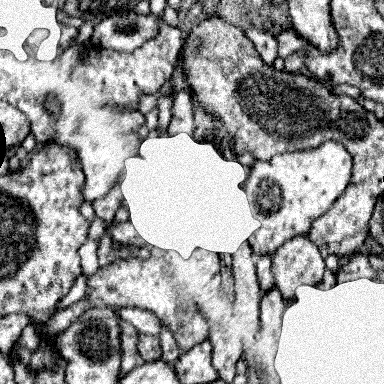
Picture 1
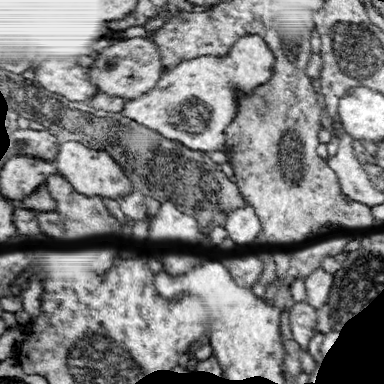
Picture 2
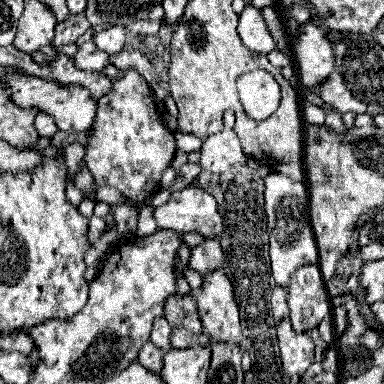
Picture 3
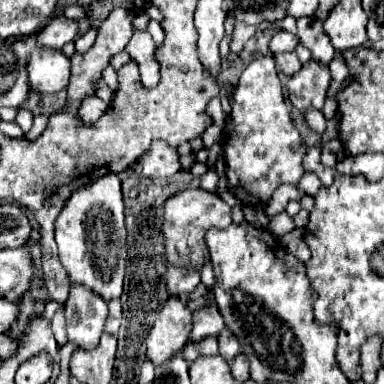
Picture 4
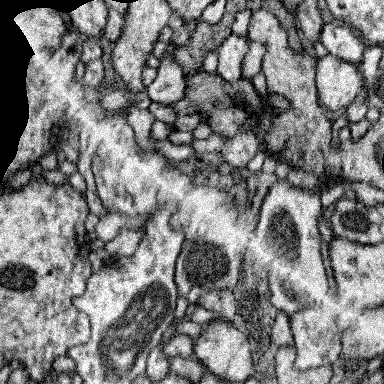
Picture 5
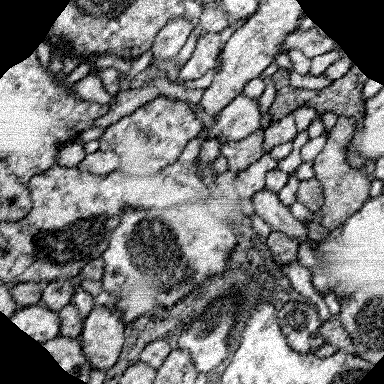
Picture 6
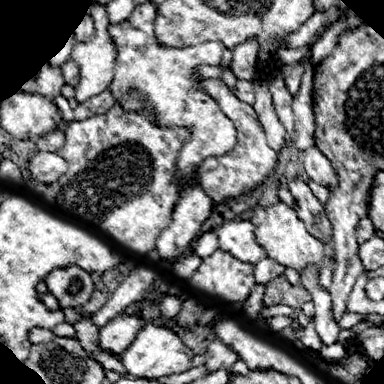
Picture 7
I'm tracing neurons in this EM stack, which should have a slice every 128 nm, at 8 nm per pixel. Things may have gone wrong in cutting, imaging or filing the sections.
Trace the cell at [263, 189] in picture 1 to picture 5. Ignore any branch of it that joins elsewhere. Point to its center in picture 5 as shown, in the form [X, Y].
[289, 217]

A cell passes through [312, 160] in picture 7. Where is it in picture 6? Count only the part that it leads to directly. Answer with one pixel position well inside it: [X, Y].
[167, 45]

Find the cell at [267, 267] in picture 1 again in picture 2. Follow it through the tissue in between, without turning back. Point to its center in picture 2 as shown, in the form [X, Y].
[108, 103]

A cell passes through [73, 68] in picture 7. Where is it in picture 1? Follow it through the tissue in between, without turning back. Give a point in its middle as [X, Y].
[145, 323]

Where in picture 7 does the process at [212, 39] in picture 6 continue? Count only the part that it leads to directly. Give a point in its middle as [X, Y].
[310, 211]

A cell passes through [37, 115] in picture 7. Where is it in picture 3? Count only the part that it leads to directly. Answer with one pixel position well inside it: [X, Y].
[219, 310]

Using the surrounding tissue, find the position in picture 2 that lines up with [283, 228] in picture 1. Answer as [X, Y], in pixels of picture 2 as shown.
[172, 94]

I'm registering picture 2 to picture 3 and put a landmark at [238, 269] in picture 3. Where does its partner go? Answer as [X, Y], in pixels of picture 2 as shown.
[112, 152]

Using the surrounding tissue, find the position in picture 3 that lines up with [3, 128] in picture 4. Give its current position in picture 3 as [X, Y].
[359, 130]

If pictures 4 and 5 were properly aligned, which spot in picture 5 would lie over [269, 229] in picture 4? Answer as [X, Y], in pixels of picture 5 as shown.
[127, 245]

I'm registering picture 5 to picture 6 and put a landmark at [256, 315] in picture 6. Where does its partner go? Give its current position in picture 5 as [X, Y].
[315, 239]

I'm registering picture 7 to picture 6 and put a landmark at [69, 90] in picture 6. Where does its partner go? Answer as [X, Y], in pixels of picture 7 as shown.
[289, 73]

